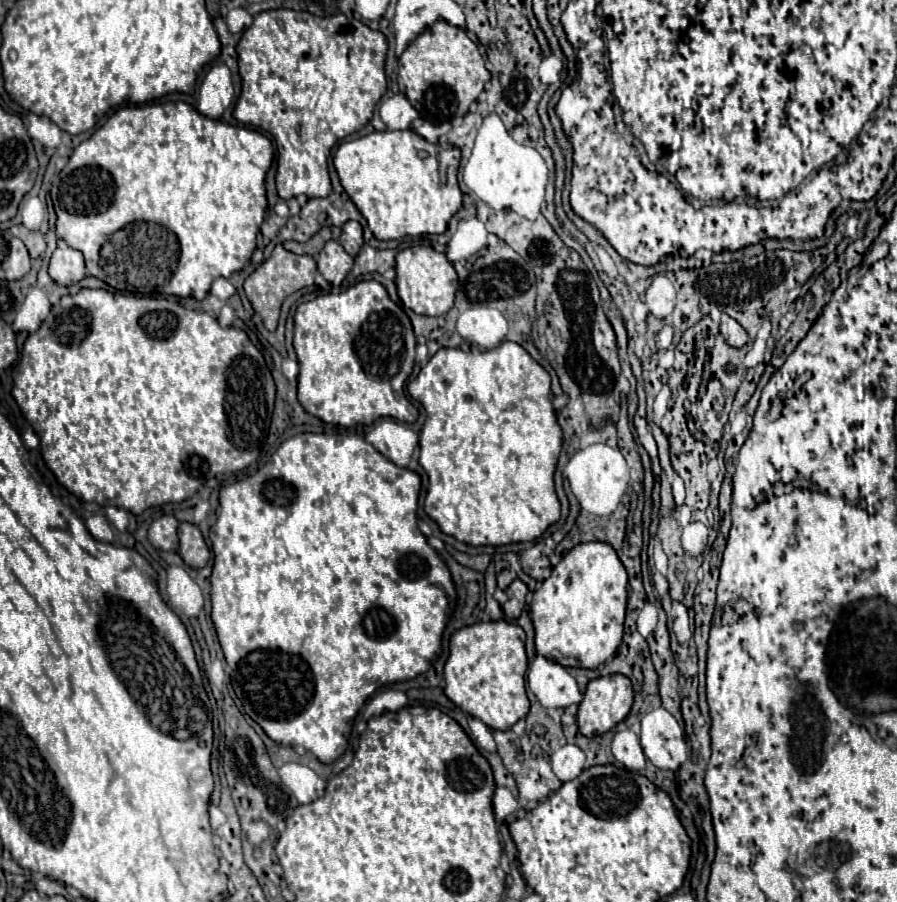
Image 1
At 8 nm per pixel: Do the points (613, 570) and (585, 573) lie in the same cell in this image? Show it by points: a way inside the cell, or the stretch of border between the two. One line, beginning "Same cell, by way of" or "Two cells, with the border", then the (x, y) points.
Same cell, by way of (599, 570)

